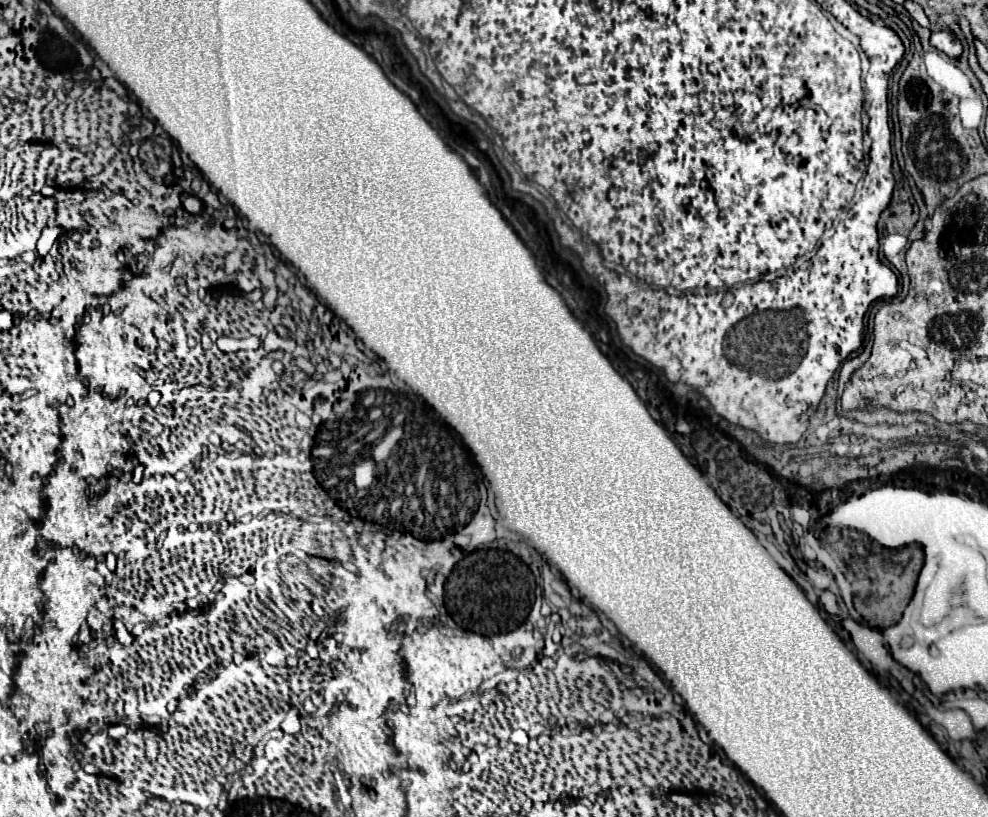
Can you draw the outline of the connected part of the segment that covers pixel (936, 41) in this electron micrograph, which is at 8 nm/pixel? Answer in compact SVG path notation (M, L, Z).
M932 32L930 44L932 44L936 50L948 54L950 58L960 58L960 54L962 54L962 50L964 50L962 44L960 44L960 40L958 40L952 32Z

